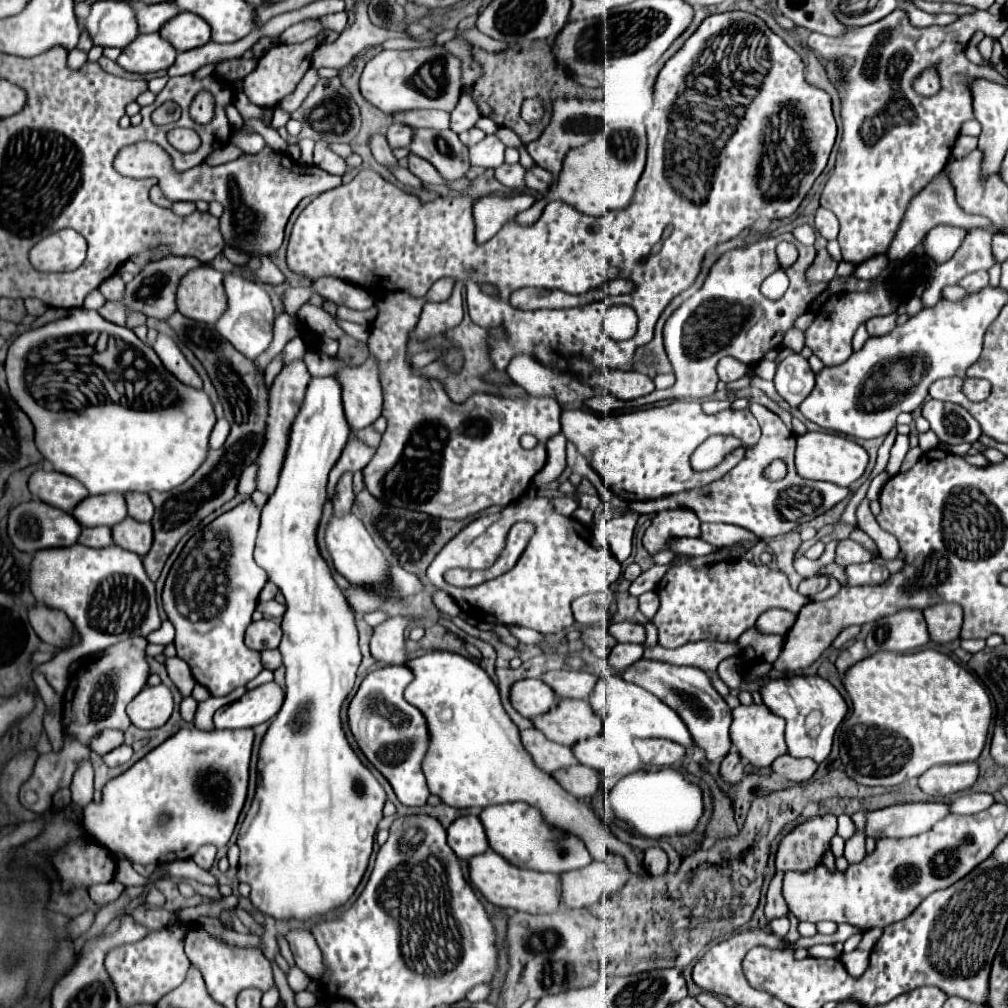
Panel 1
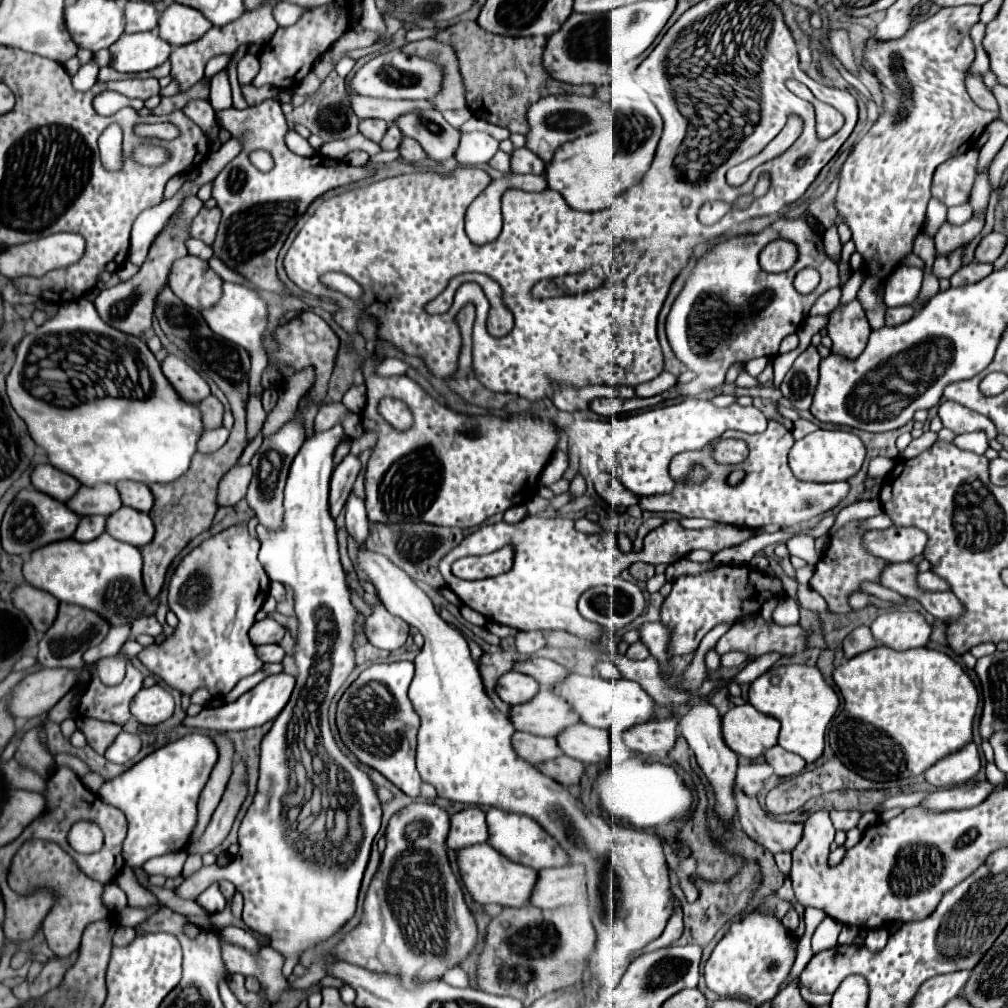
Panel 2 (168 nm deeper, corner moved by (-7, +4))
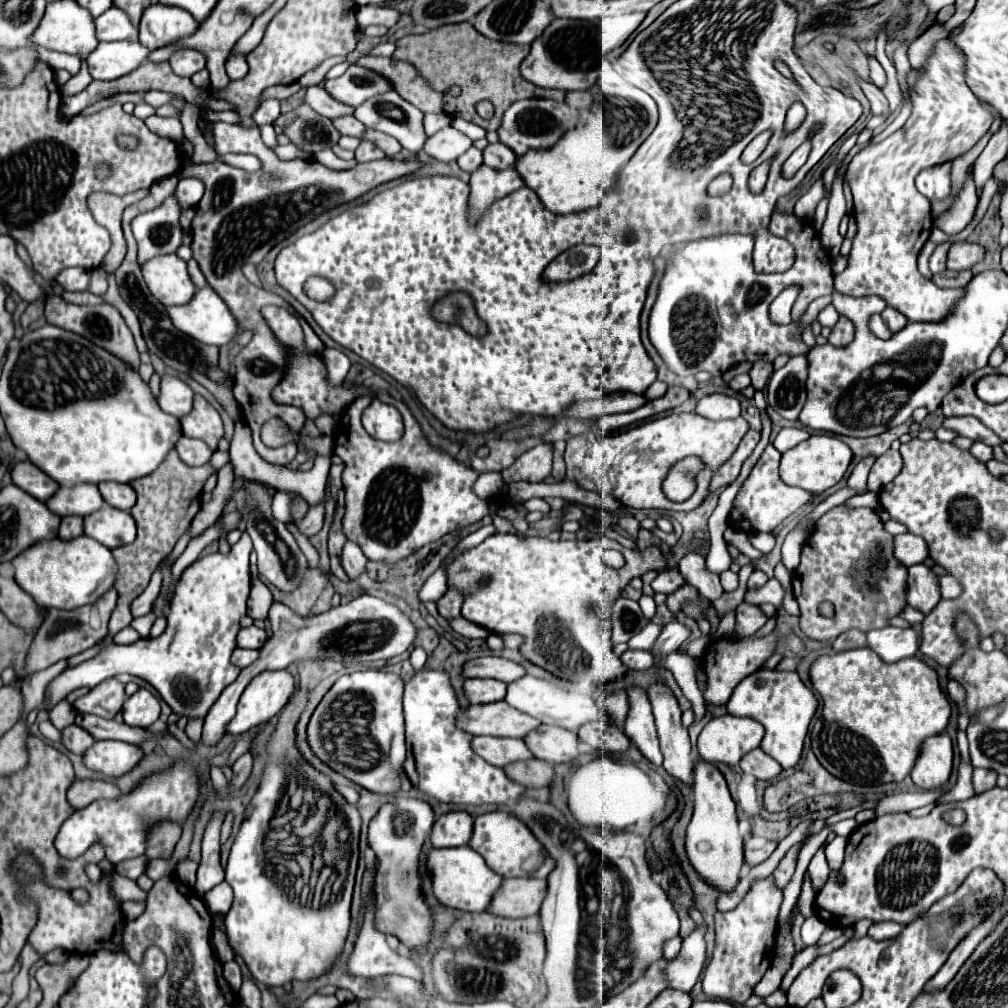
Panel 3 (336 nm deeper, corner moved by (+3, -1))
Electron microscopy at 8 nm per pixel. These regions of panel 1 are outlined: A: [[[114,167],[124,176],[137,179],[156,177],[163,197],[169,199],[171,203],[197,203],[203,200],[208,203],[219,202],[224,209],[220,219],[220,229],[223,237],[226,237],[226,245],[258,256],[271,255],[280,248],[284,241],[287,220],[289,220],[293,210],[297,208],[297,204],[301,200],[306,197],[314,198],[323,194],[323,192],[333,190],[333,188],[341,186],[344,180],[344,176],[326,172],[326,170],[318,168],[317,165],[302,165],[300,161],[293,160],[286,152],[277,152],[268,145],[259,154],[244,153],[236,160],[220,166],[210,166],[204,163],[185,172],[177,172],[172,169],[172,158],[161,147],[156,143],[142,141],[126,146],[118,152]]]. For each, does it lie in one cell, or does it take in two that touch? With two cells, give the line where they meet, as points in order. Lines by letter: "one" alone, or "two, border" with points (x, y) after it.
A: one

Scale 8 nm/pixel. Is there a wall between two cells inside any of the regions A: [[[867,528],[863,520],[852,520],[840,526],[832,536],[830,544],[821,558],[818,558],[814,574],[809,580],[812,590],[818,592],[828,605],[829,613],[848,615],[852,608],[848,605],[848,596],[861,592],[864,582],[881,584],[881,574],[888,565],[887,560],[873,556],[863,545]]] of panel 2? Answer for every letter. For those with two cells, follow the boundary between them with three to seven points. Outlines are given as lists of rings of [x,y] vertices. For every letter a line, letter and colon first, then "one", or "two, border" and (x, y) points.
A: one

